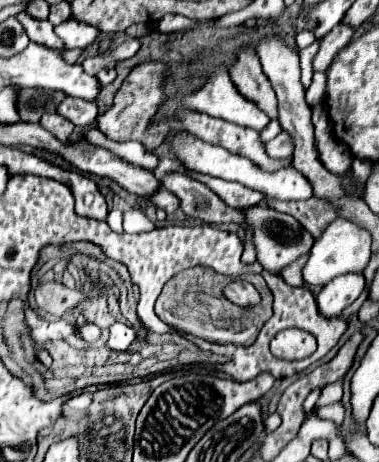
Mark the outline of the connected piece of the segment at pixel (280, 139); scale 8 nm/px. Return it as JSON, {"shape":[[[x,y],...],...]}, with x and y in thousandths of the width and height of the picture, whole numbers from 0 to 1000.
{"shape":[[[747,286],[699,312],[699,333],[726,346],[752,346],[773,333],[773,307]]]}

